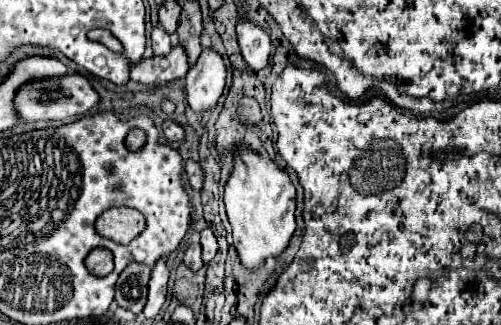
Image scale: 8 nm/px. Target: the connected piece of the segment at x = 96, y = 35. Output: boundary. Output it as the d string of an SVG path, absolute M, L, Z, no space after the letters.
M93 29L93 31L87 33L87 37L89 37L91 41L103 43L105 47L109 47L109 49L115 51L115 53L123 53L123 45L121 45L109 31L105 31L105 29Z

